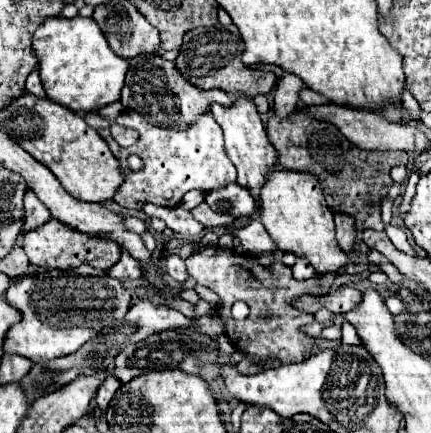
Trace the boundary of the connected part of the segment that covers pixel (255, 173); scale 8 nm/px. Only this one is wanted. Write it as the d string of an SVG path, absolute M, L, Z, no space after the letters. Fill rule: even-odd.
M241 94L235 98L235 102L231 106L211 104L211 114L223 130L225 152L237 168L237 184L245 186L251 192L251 196L257 200L259 188L261 188L263 180L267 178L267 172L277 164L277 152L267 138L267 132L261 122L261 116L257 112L257 106L253 104L253 100L249 96Z

